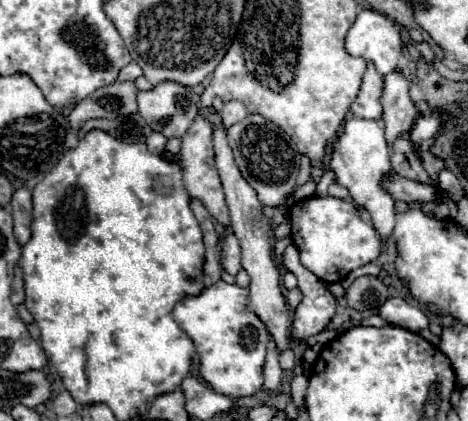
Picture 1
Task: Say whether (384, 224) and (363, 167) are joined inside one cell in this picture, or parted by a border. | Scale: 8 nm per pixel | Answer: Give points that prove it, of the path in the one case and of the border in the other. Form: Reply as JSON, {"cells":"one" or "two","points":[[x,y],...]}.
{"cells":"one","points":[[377,197]]}

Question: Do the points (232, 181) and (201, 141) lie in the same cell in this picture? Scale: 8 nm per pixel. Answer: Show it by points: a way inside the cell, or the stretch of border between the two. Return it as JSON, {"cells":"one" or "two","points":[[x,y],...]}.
{"cells":"two","points":[[214,123],[212,140],[213,149],[215,152],[215,165],[221,180],[221,185],[223,186],[225,201],[229,210],[229,214]]}

